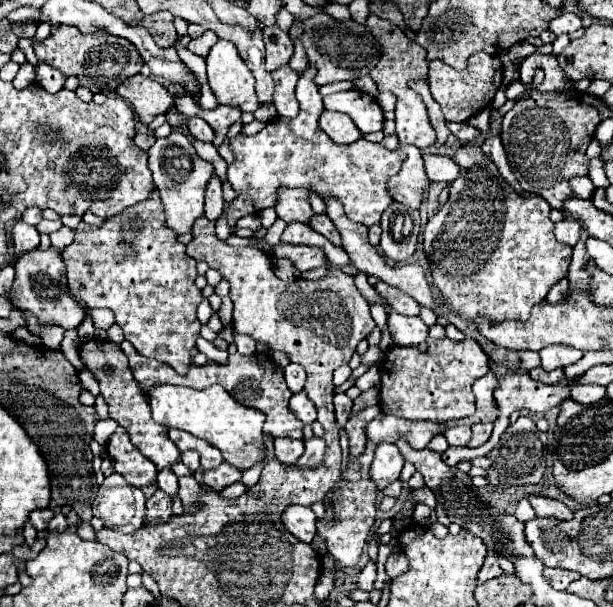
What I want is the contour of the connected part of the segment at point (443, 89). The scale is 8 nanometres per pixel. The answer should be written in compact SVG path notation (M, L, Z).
M486 52L472 54L468 58L468 66L464 70L454 70L448 64L444 64L442 60L432 60L428 66L430 66L430 72L428 72L430 92L432 92L434 100L440 104L444 118L448 122L466 122L470 116L478 114L486 106L490 106L496 90L500 88L500 84L504 80L502 62L498 60L498 56L490 56Z

